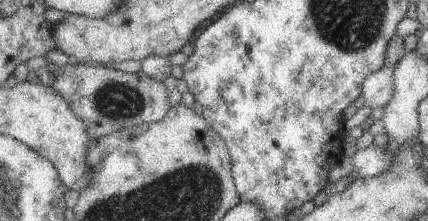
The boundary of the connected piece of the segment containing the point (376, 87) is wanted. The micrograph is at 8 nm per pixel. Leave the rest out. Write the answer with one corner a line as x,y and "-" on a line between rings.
386,63
380,67
380,70
366,77
361,90
366,106
372,109
377,106
385,107
392,100
395,91
394,73
395,65

